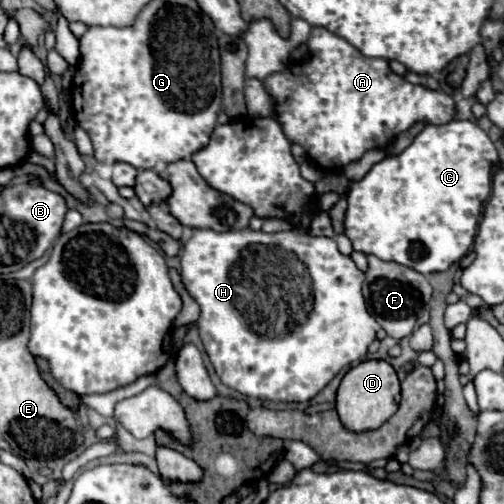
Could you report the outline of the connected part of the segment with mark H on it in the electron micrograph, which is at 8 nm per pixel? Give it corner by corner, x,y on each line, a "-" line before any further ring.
193,229
193,235
185,241
183,245
183,255
181,255
181,281
189,295
199,303
201,315
197,319
197,329
203,339
205,351
215,367
215,373
219,379
237,389
243,395
257,397
263,401
273,401
273,403
303,403
311,401
345,365
353,361
363,361
367,357
367,347
375,341
375,333
379,331
379,323
373,319
373,313
368,309
367,302
361,295
361,285
365,281
365,275
357,269
351,257
339,253
337,243
329,237
313,237
297,231
279,231
279,233
263,233
263,231
253,231
253,229
243,229
243,231
225,231
225,233
215,233
213,229

